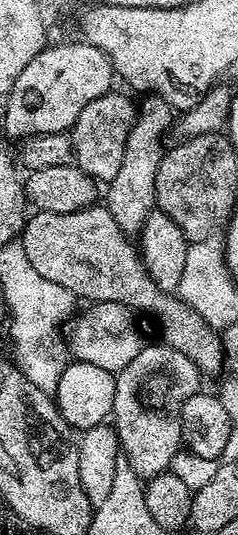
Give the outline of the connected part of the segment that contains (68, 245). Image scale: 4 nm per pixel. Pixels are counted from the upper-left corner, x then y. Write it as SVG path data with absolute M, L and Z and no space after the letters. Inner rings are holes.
M94 205L84 207L75 213L47 213L46 211L34 210L26 218L25 227L21 230L19 242L23 253L27 253L27 261L35 268L35 273L47 277L47 281L55 281L55 285L63 285L63 289L70 291L78 300L89 299L90 304L94 303L122 303L134 313L142 316L150 315L157 322L161 330L160 342L164 346L183 353L183 357L189 357L193 364L201 370L202 376L209 377L222 370L222 336L208 327L195 313L195 309L188 307L176 294L168 291L160 291L153 284L152 277L145 269L138 248L131 244L130 236L115 225L115 217L111 217L108 206Z

